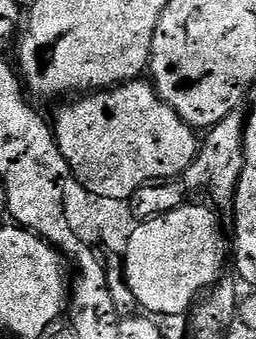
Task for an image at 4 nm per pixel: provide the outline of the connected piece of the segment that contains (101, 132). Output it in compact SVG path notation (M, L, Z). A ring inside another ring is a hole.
M136 79L134 81L125 81L122 85L117 85L110 89L92 91L67 104L71 103L72 105L65 106L64 109L56 115L55 121L53 117L53 132L57 139L57 143L59 144L61 155L65 155L65 163L69 163L72 178L83 184L89 191L93 192L94 195L99 195L102 198L130 202L133 194L141 187L154 185L156 181L169 181L182 178L189 166L194 163L195 157L200 151L201 141L197 136L196 130L192 129L191 126L186 125L181 119L181 115L177 115L177 111L173 111L173 107L169 107L160 99L159 93L155 90L155 86L150 80Z

